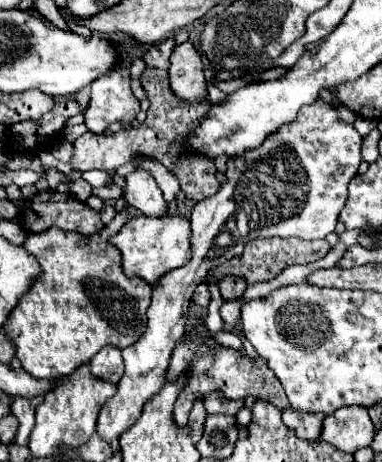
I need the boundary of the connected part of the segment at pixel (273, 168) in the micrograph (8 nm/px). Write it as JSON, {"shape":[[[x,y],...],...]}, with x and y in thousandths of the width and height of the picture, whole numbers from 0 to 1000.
{"shape":[[[835,212],[814,229],[798,229],[767,264],[736,273],[736,281],[725,281],[725,290],[709,290],[704,299],[694,299],[694,307],[673,325],[641,325],[641,333],[631,333],[631,342],[594,346],[594,372],[589,372],[594,390],[579,398],[573,416],[516,437],[500,459],[495,476],[500,476],[500,498],[505,498],[505,506],[500,506],[505,558],[484,576],[448,584],[416,602],[416,610],[406,615],[406,628],[401,628],[395,662],[385,671],[390,697],[385,697],[380,723],[364,732],[359,745],[317,758],[317,771],[327,784],[327,810],[306,831],[306,853],[296,861],[285,861],[285,870],[275,870],[275,879],[264,883],[259,913],[254,913],[254,939],[270,952],[296,957],[301,948],[317,944],[317,935],[327,935],[338,922],[348,922],[348,913],[359,913],[359,905],[369,900],[374,874],[401,853],[411,853],[421,844],[421,835],[432,831],[432,805],[442,797],[442,775],[453,766],[453,749],[484,723],[500,636],[516,623],[516,615],[526,615],[537,606],[542,589],[584,567],[605,563],[610,554],[626,554],[636,545],[641,528],[668,515],[777,511],[793,519],[825,519],[825,515],[851,515],[856,506],[866,506],[877,498],[882,468],[908,433],[908,398],[935,377],[940,355],[945,355],[945,294],[940,294],[940,286],[919,268],[903,268],[866,225],[840,225]]]}

